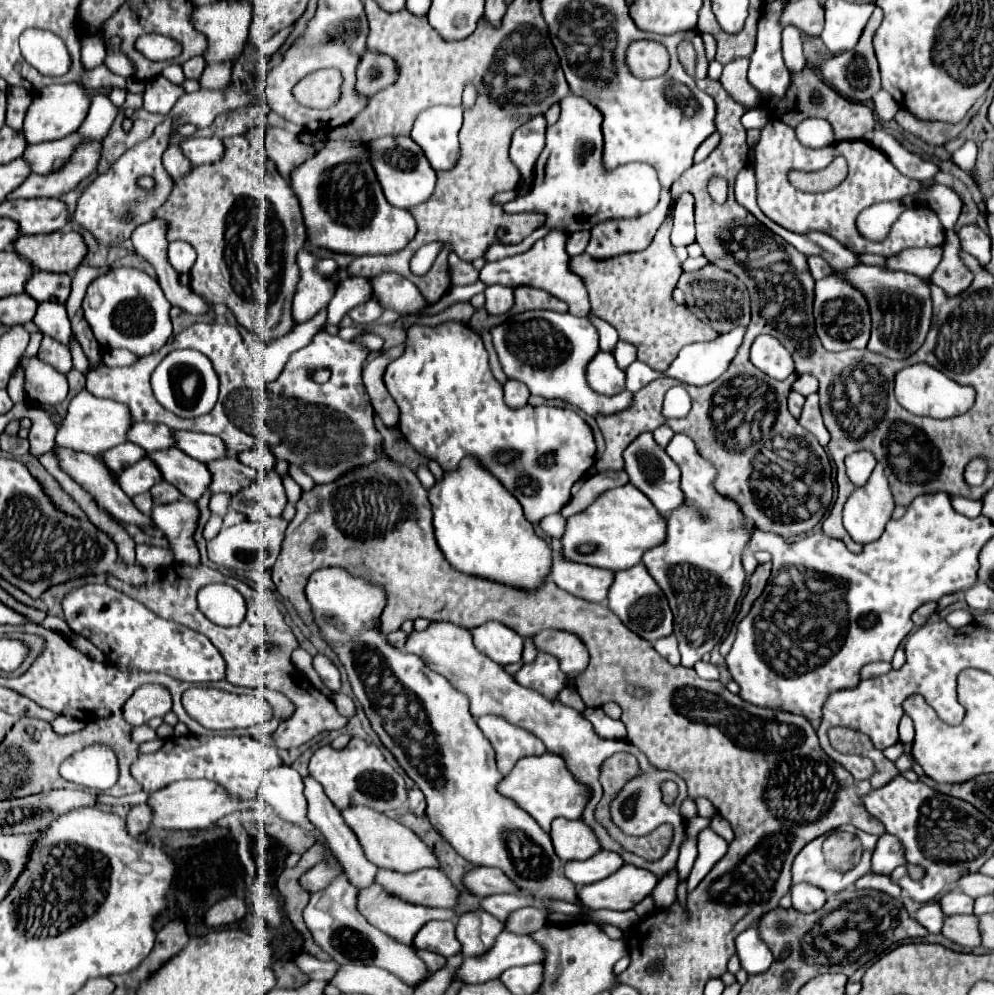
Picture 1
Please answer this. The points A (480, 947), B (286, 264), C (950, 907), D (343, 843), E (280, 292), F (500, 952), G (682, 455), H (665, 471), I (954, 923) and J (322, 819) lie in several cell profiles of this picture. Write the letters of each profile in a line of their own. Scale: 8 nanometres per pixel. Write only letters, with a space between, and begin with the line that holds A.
A
B E
C
D J
F
G
H
I

